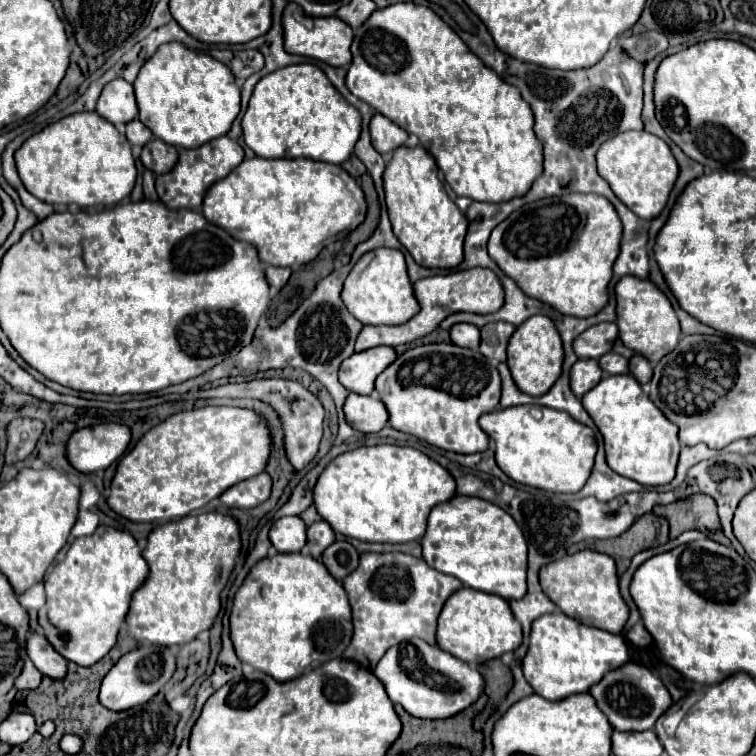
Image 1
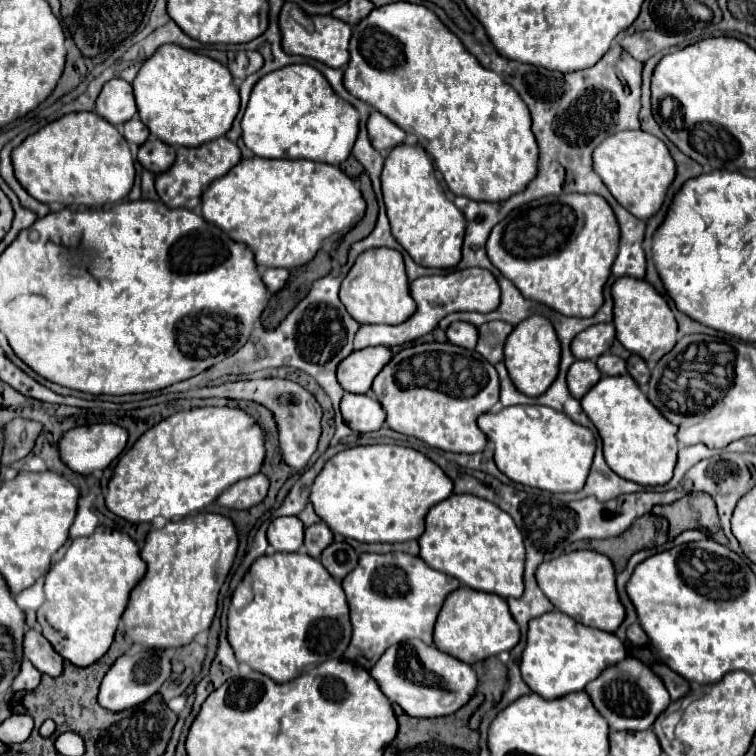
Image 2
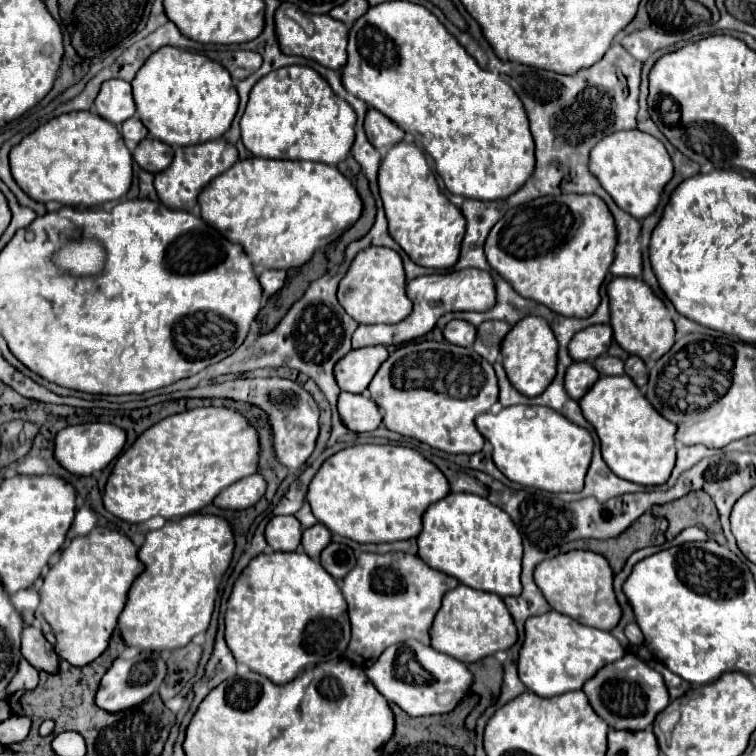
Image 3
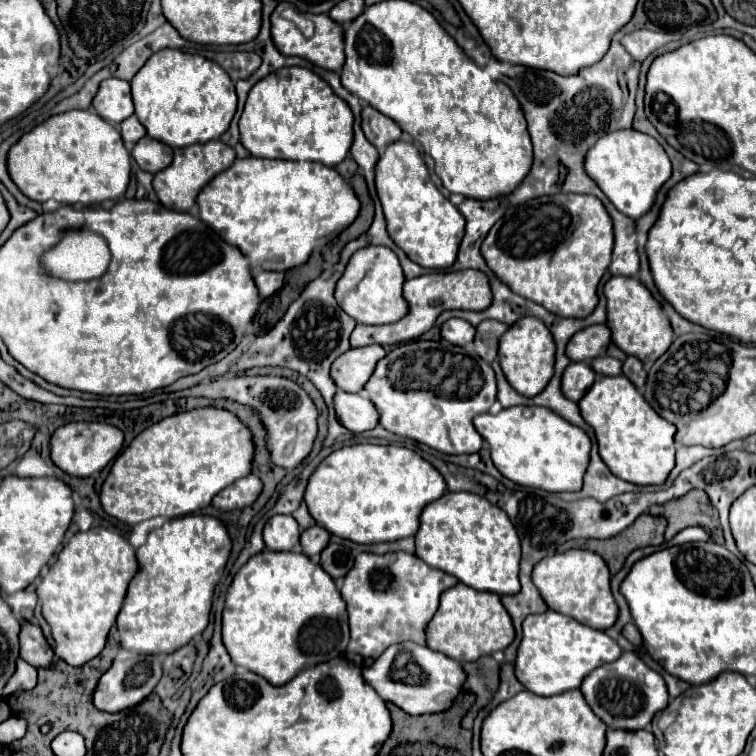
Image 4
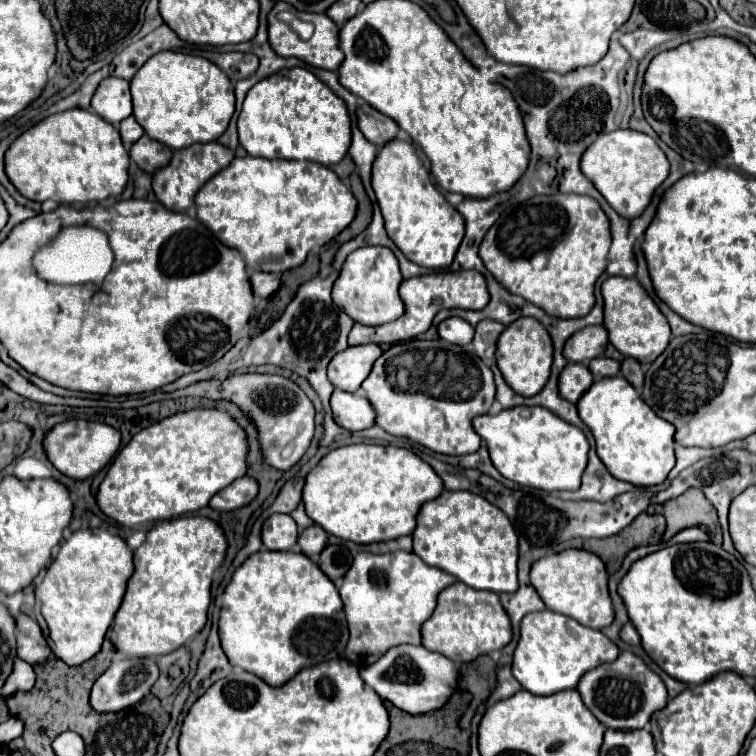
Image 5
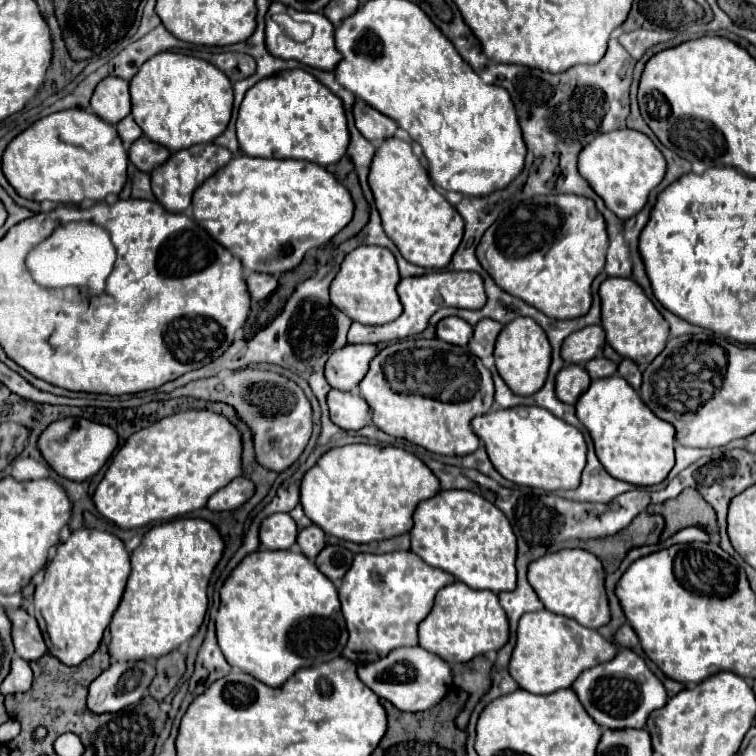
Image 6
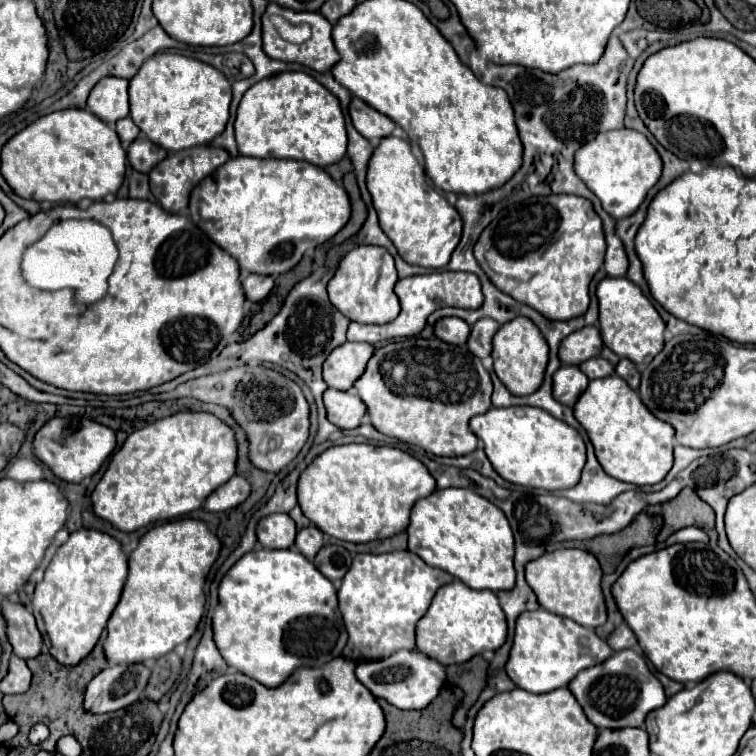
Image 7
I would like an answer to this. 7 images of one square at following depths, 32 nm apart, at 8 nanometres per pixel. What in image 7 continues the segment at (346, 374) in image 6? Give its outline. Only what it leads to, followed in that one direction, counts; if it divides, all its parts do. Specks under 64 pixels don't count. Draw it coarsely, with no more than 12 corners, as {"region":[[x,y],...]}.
{"region":[[344,342],[324,362],[324,382],[350,390],[372,344]]}

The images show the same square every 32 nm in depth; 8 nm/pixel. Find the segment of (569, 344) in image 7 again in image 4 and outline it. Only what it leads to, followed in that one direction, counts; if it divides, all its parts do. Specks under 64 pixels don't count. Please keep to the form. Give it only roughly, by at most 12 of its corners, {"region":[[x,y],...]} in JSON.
{"region":[[588,326],[572,336],[566,356],[590,362],[606,352],[610,330]]}

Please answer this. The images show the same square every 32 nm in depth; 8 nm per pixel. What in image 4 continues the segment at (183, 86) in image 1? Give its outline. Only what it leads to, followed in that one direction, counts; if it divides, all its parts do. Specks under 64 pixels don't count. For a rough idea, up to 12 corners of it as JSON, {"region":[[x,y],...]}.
{"region":[[164,48],[132,78],[150,138],[218,140],[236,112],[228,74]]}

